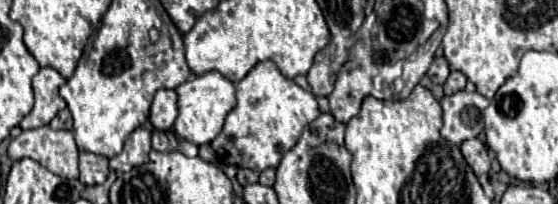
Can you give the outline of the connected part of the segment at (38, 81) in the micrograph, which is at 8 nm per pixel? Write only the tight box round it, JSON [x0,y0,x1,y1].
[21,67,67,129]

